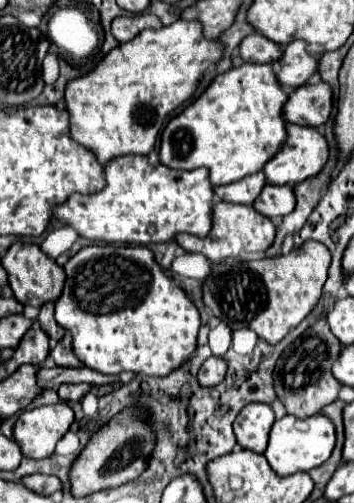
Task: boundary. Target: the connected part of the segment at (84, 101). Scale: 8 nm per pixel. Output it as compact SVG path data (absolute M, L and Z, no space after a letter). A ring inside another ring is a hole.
M179 19L157 31L141 31L131 41L111 49L87 75L81 75L67 83L65 111L69 113L71 139L93 151L101 165L119 155L147 155L155 147L155 139L165 117L193 95L199 77L219 59L221 43L205 39L197 21Z

